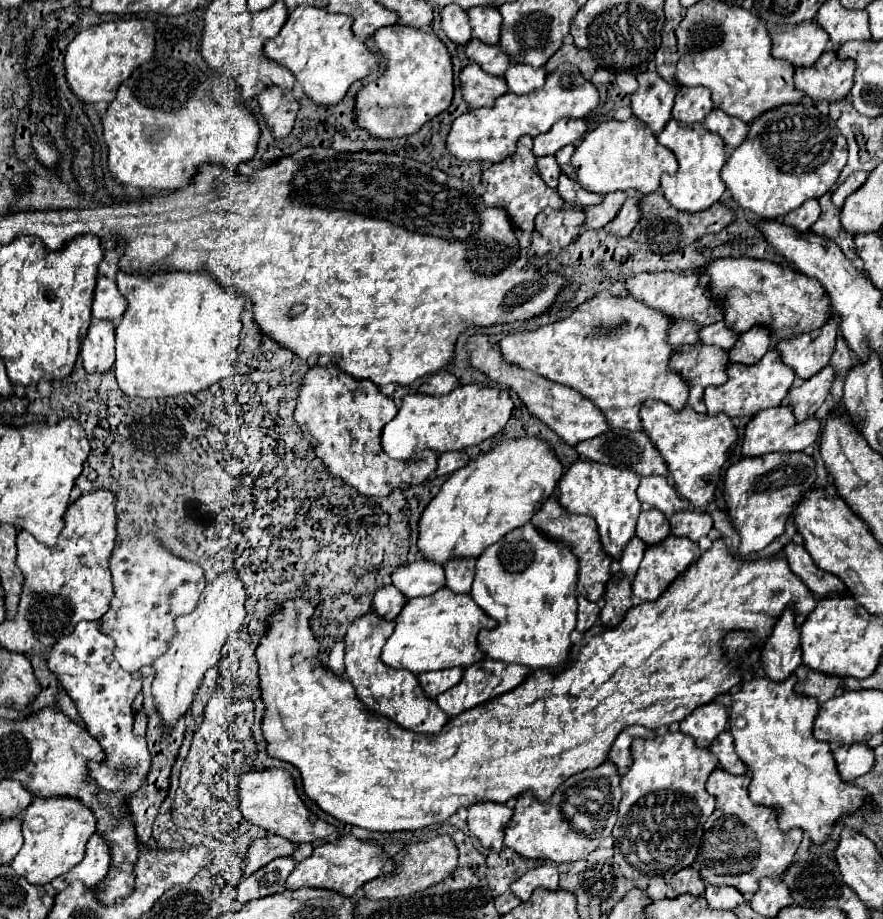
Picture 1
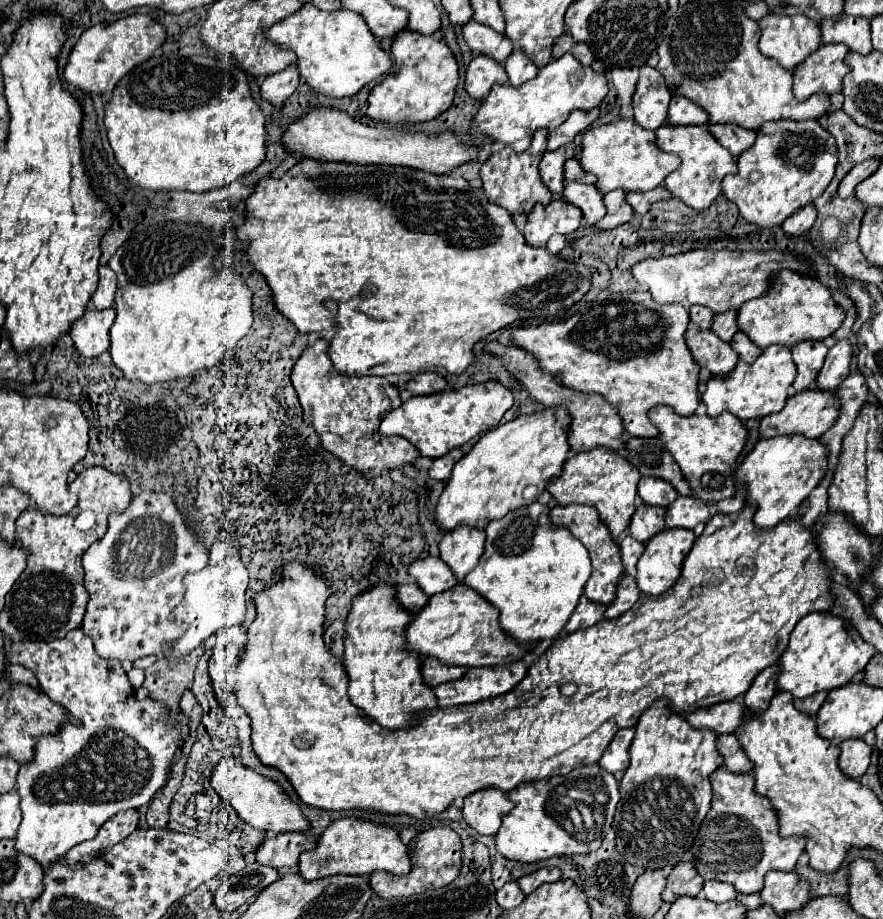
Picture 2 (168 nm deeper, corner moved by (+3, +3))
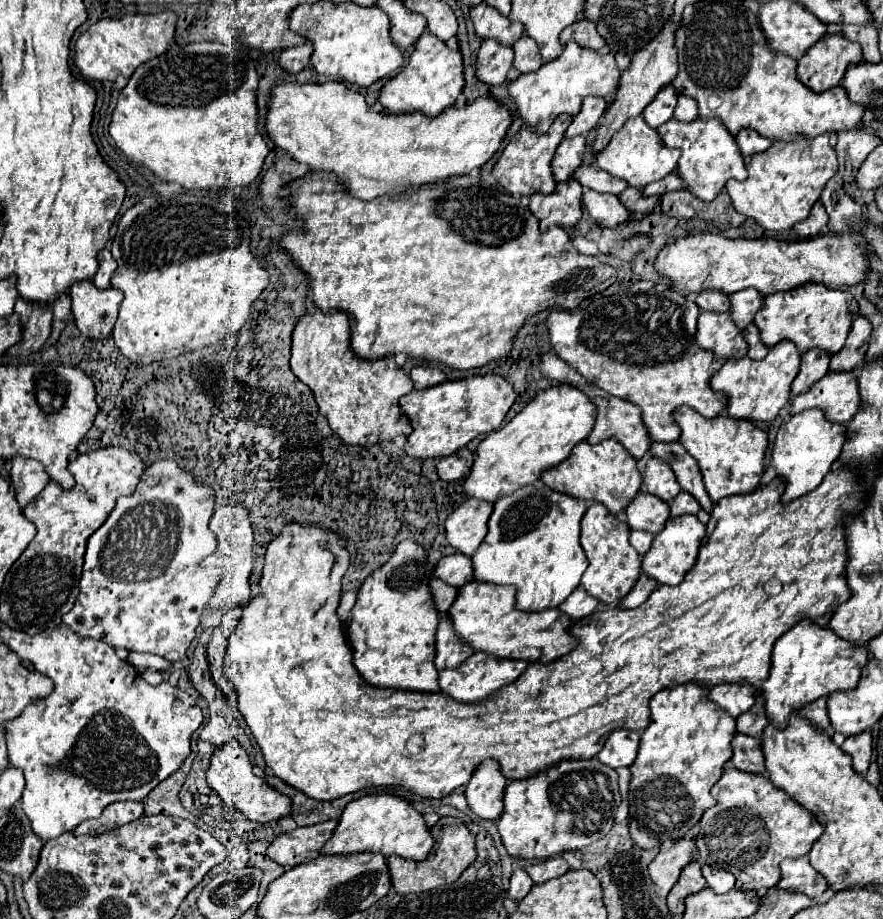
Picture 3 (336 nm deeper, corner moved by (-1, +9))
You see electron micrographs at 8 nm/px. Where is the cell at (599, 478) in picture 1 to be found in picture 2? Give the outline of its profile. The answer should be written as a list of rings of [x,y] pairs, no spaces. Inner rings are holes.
[[[595,447],[591,451],[573,455],[565,461],[563,473],[547,485],[547,491],[555,497],[559,505],[565,503],[587,503],[595,507],[601,515],[601,521],[609,527],[613,539],[619,537],[621,531],[627,529],[629,519],[635,511],[635,497],[637,497],[637,481],[639,471],[619,453],[607,447]]]

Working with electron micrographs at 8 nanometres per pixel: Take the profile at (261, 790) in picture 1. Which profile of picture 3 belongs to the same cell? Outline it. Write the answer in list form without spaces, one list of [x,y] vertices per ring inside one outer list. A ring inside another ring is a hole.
[[[237,739],[227,741],[225,745],[221,745],[219,749],[215,749],[213,757],[211,757],[211,767],[207,771],[207,783],[213,791],[217,791],[223,801],[235,809],[239,809],[247,819],[257,821],[257,823],[269,823],[269,821],[277,821],[285,815],[291,815],[291,799],[283,793],[279,793],[277,789],[273,789],[271,785],[267,785],[261,777],[257,777],[251,769],[249,759],[243,757],[243,747],[239,745]]]

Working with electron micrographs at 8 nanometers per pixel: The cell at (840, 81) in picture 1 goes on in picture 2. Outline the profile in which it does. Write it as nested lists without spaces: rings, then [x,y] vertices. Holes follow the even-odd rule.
[[[821,45],[803,63],[793,69],[793,95],[799,101],[809,99],[817,91],[835,93],[841,91],[843,77],[849,67],[843,63],[849,47],[845,45]]]

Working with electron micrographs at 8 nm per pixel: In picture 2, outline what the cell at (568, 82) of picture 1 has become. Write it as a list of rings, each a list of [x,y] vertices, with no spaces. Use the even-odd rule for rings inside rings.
[[[565,53],[563,57],[545,65],[537,73],[535,79],[531,79],[519,87],[495,85],[491,89],[491,93],[483,99],[483,105],[479,107],[479,111],[473,119],[473,133],[477,139],[493,137],[495,141],[503,143],[505,147],[513,147],[515,151],[525,151],[531,145],[533,133],[537,129],[549,129],[551,133],[549,133],[547,149],[555,151],[555,149],[571,143],[575,139],[575,135],[583,133],[599,117],[599,109],[593,109],[593,107],[601,105],[607,91],[609,91],[607,79],[603,73],[597,73],[593,67],[581,65],[573,55]]]

